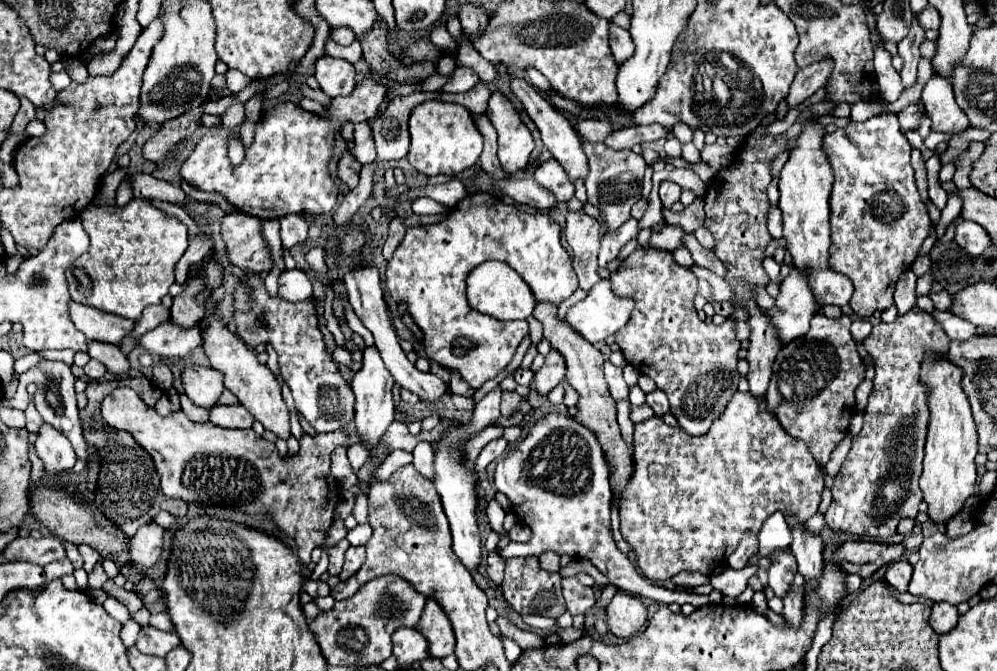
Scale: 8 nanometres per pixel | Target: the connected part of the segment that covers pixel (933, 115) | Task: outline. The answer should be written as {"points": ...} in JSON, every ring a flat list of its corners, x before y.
{"points":[[932,75,932,79,926,83,922,91,922,103,926,115,932,121,932,131,962,133,970,127,964,111,954,101,952,85,946,79]]}

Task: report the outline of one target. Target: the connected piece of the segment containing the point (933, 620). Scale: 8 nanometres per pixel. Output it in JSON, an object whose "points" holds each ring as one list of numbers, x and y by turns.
{"points":[[934,603,932,605,932,615,930,615,930,627,938,633,944,635,952,631,958,623,958,611,950,603]]}

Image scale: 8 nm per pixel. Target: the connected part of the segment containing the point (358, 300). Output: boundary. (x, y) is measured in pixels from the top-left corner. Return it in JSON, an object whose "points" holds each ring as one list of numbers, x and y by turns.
{"points":[[358,265,354,267,352,271,348,271,344,275,344,285,346,285,346,291,348,291,348,301,354,309,354,313,358,315,358,319,364,323,364,327,368,331,372,331,374,335,374,341,376,341,376,349,386,365,386,369,392,373,392,377,396,379,396,383,400,383,404,389,416,393,420,397,420,401,424,403,434,403,438,401,444,393,450,391,448,383,442,381,440,377,436,377,434,373,422,373,418,371,408,359,406,359,406,353,400,349,398,345,398,339,396,339,396,333,390,325,390,319,388,319,388,313,386,313,386,303,384,303,384,295,382,295,382,289,380,289,380,279,378,279,378,269,376,265]]}

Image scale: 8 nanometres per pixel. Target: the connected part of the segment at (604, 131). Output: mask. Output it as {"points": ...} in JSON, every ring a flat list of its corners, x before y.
{"points":[[588,119,588,121,578,121,576,125,576,133,584,139,584,141,604,141,610,133,612,133,612,125,608,121,596,121,596,119]]}

